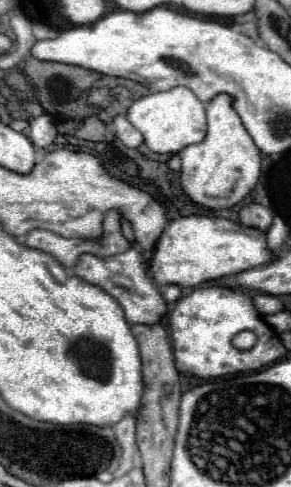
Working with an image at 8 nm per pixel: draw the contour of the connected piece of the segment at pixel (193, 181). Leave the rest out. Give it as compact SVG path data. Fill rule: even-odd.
M228 93L216 95L206 107L208 131L202 143L188 145L182 155L182 189L186 195L208 209L226 209L240 203L258 183L260 177L260 149L238 117L232 97Z

